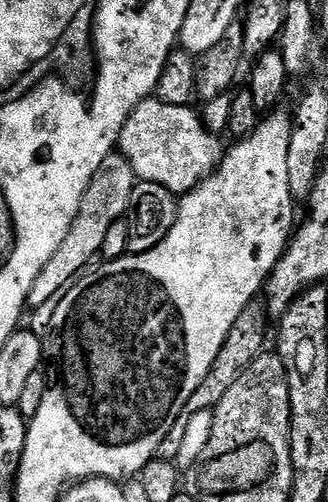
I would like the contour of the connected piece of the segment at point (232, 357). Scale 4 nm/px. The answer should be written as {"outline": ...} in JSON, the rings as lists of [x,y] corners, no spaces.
{"outline":[[[259,303],[247,305],[245,311],[241,311],[241,315],[237,315],[237,323],[233,323],[225,343],[221,343],[221,351],[217,351],[217,359],[213,359],[213,367],[209,371],[209,375],[203,380],[201,387],[197,387],[197,391],[193,391],[193,399],[189,399],[189,403],[185,403],[185,411],[181,411],[181,415],[177,415],[177,423],[173,423],[173,427],[169,427],[169,435],[165,435],[165,439],[161,439],[161,447],[157,454],[158,460],[174,461],[177,451],[181,451],[181,442],[185,436],[185,426],[189,424],[189,419],[197,411],[214,410],[215,406],[221,403],[221,399],[225,399],[225,391],[229,391],[229,387],[233,387],[233,383],[237,383],[239,376],[257,360],[260,353],[264,352],[266,345],[263,344],[267,341],[267,324],[269,324],[267,310]]]}

